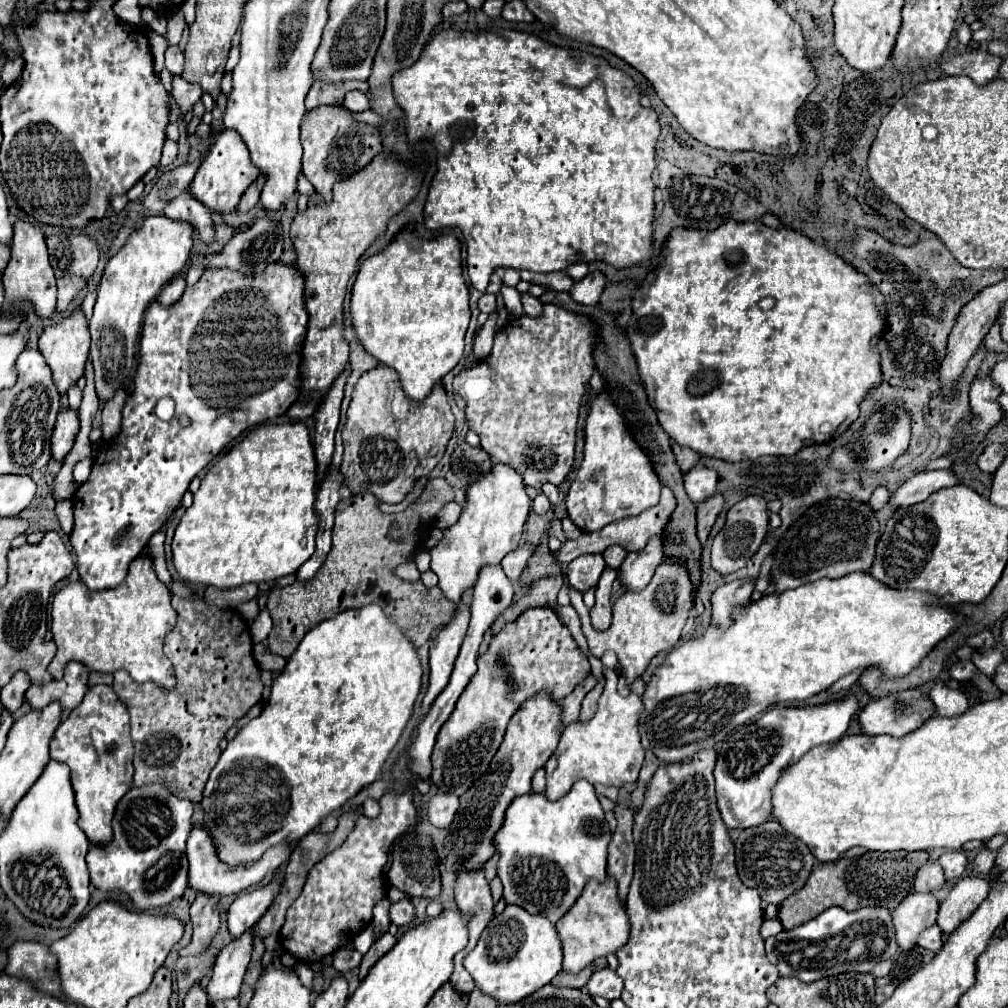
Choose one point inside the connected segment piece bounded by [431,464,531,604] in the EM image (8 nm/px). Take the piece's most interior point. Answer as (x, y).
(491, 525)

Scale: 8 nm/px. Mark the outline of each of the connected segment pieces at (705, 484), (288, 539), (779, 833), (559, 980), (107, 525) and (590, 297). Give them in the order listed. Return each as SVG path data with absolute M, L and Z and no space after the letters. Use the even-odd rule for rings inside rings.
M693 468L685 476L685 492L693 500L693 504L705 502L709 496L717 492L717 472L711 468Z
M263 424L251 430L239 444L235 444L219 462L207 470L199 490L195 492L193 504L187 508L179 526L175 528L171 550L173 564L181 580L229 590L249 582L261 584L297 572L315 550L315 474L317 464L305 424Z
M775 820L741 830L739 840L735 842L735 858L741 882L749 888L757 888L761 900L767 904L781 904L787 896L799 890L815 866L815 856L809 852L807 844L791 832L785 832Z
M587 966L583 972L579 972L579 974L559 974L551 984L555 984L555 986L571 986L571 988L583 988L587 982L589 982L589 976L591 976L593 972L591 972L591 968Z
M281 262L269 264L267 270L261 276L243 276L233 270L209 270L205 272L199 282L193 288L187 288L183 296L179 298L177 304L165 308L157 300L151 304L149 312L145 312L143 328L141 328L141 340L139 340L139 364L137 364L137 376L135 376L135 390L129 394L127 404L123 408L123 424L119 436L109 442L109 450L105 454L99 454L93 464L93 472L87 482L79 486L79 490L73 494L73 510L75 510L75 526L71 532L71 546L77 554L77 570L81 576L81 582L89 590L111 590L117 588L125 576L129 564L143 552L147 546L149 538L167 522L167 518L175 512L175 508L181 504L181 498L185 490L189 488L191 480L239 434L243 434L247 428L253 428L257 424L263 424L267 420L275 420L277 416L283 416L287 408L297 400L297 382L299 382L299 360L301 360L301 346L305 340L305 330L307 330L307 310L303 304L303 276L293 268L293 266L283 266ZM169 396L175 400L177 410L175 418L163 422L155 416L153 408L159 398ZM179 416L187 416L191 420L189 426L179 424Z
M591 272L571 288L571 296L573 296L573 300L577 300L581 304L593 306L593 304L599 302L599 296L601 296L605 284L607 284L607 276L605 274Z

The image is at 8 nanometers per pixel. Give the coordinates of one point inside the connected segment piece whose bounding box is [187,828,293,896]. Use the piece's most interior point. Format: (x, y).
(208, 875)

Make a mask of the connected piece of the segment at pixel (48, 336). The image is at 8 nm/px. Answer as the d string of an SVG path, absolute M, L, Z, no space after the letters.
M75 310L69 318L55 326L47 326L39 338L39 352L45 356L49 368L53 370L53 382L61 394L65 394L81 376L89 354L89 328L81 310Z

